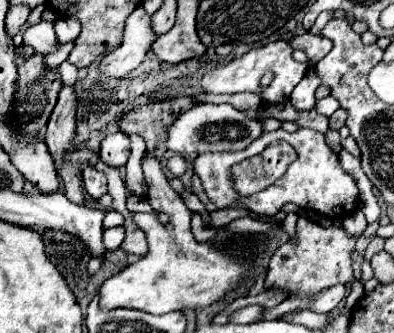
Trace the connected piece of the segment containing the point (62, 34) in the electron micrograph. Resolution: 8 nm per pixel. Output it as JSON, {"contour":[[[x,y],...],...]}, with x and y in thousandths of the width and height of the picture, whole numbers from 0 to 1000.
{"contour":[[[180,51],[147,57],[140,72],[140,96],[152,132],[195,114],[206,93],[203,66]]]}

